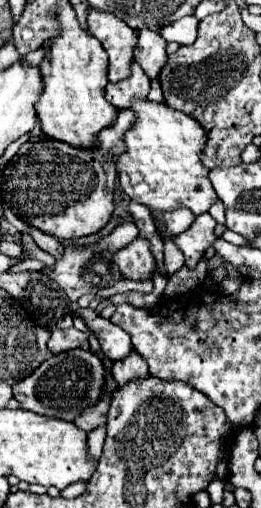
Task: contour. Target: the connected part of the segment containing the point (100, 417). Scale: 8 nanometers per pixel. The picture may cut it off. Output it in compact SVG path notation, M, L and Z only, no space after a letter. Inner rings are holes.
M103 391L99 405L95 405L95 409L87 409L87 413L83 413L83 417L79 417L79 421L75 421L75 425L83 431L91 431L107 421L107 409L109 409L109 395L107 395L107 391Z

